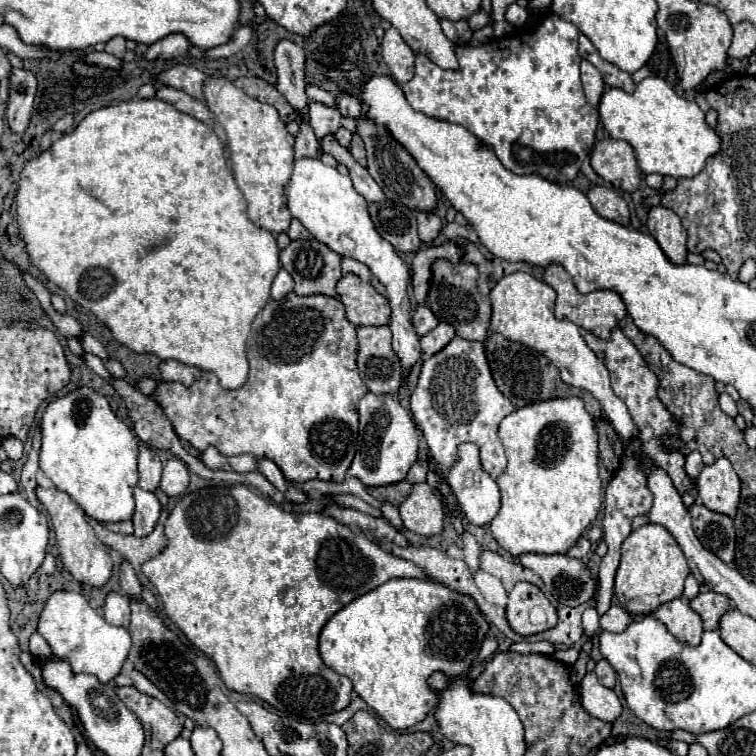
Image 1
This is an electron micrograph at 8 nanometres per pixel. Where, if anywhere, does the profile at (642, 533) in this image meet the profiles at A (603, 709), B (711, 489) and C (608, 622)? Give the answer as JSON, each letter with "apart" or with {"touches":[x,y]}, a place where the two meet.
{"A":"apart","B":"apart","C":{"touches":[624,609]}}

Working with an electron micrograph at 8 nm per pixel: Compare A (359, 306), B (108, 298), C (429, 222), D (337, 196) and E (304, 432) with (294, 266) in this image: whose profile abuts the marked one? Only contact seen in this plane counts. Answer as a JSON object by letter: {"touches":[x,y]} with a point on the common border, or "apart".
{"A":{"touches":[335,286]},"B":{"touches":[279,258]},"C":"apart","D":{"touches":[327,246]},"E":{"touches":[315,294]}}

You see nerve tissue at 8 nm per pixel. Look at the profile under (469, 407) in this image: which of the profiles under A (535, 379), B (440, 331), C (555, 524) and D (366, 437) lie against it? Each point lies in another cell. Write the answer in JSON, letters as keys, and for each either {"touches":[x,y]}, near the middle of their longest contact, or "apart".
{"A":{"touches":[495,381]},"B":{"touches":[440,349]},"C":{"touches":[502,444]},"D":{"touches":[413,418]}}

